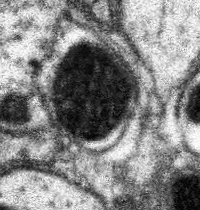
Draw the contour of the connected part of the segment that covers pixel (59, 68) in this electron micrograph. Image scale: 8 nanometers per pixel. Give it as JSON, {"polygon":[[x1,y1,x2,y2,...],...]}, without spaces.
{"polygon":[[69,17,59,19,51,49,51,55,35,72,35,83,39,87,45,107,49,111,51,124,59,127,61,136,77,142,81,148,86,148,91,152,101,152,111,148,119,140,133,108,137,105,136,82,123,63,123,58,117,56,115,50,101,40,93,29,79,25]]}

